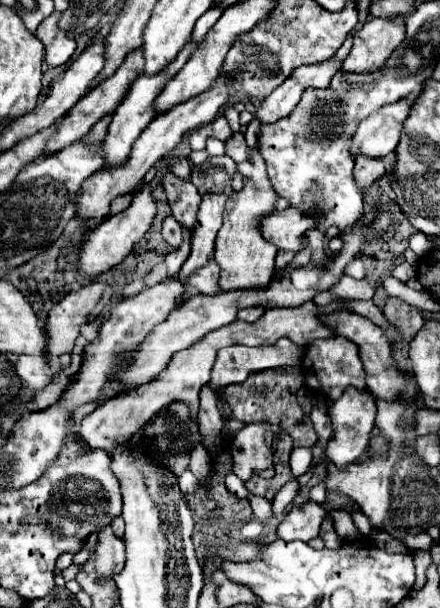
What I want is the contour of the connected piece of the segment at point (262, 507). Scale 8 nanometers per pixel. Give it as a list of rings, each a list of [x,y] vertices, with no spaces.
[[[251,495],[251,497],[249,497],[249,503],[251,503],[251,507],[253,507],[253,515],[255,515],[255,519],[259,519],[259,521],[267,521],[267,519],[271,517],[271,501],[269,501],[269,499]]]

